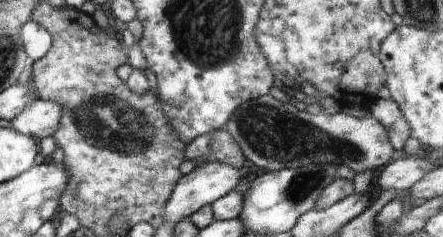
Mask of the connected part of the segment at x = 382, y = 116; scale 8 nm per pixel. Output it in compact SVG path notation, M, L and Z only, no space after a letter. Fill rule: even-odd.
M379 97L368 107L372 117L385 127L393 149L397 152L402 151L404 143L411 135L410 125L408 125L406 117L402 115L398 104L392 98L383 99Z

